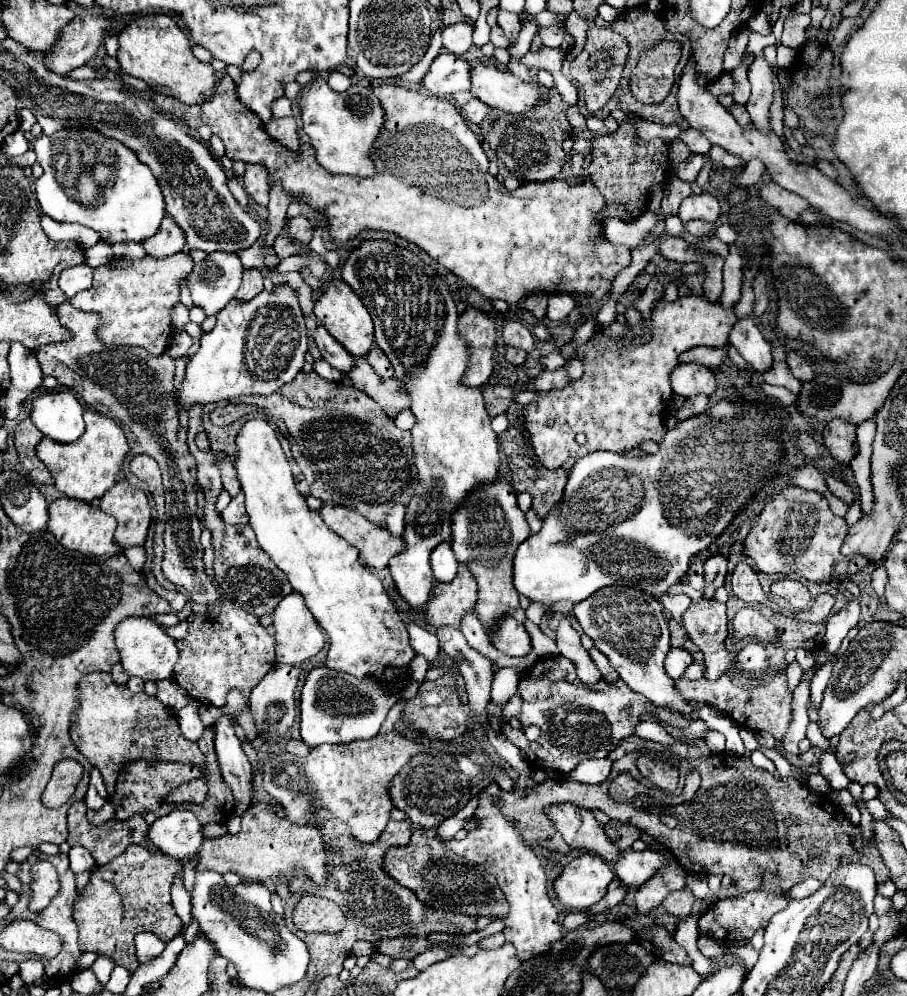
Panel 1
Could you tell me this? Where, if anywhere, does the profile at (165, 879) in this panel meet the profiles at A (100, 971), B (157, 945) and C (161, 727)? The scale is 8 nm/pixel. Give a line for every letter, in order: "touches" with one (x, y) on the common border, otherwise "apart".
A: touches (109, 957)
B: touches (145, 931)
C: apart

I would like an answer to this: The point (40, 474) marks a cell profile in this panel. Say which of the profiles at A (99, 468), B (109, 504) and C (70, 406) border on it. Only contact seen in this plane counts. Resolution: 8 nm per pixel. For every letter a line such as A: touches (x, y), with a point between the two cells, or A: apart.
A: touches (43, 462)
B: apart
C: touches (35, 426)

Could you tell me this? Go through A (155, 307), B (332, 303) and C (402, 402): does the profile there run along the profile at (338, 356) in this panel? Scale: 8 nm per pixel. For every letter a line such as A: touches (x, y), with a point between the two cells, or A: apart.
A: apart
B: touches (337, 340)
C: touches (354, 365)

